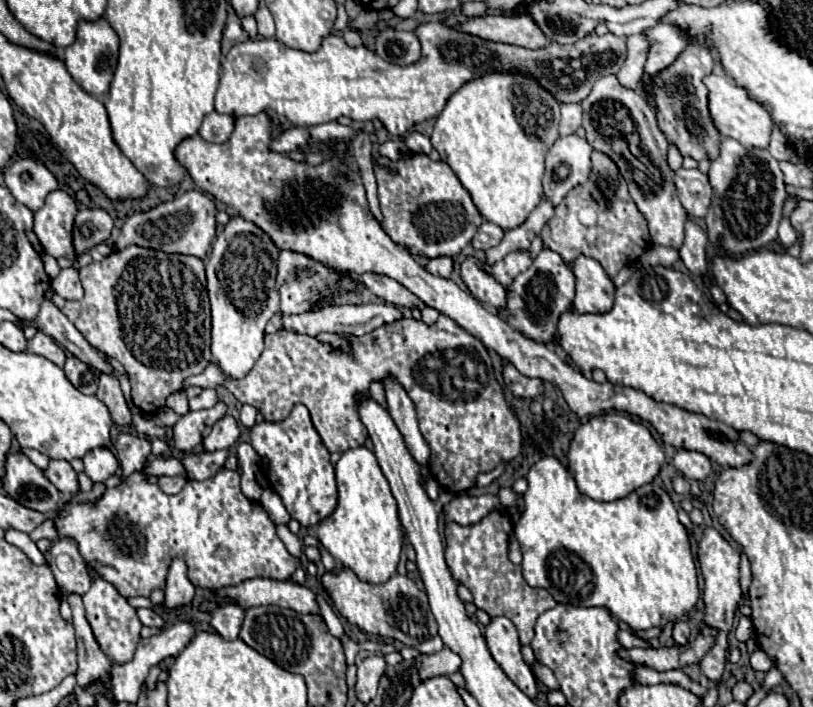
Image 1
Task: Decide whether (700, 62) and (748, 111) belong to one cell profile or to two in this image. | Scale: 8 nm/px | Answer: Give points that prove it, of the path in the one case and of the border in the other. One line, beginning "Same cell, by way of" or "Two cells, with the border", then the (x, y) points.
Two cells, with the border (716, 72), (709, 74), (703, 82), (708, 90), (708, 105), (713, 122), (719, 129), (719, 132), (721, 132), (722, 137)

